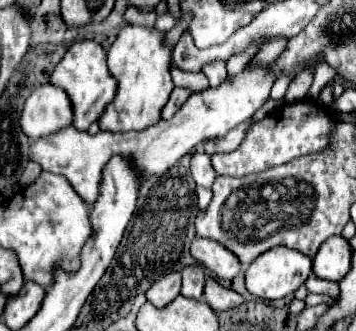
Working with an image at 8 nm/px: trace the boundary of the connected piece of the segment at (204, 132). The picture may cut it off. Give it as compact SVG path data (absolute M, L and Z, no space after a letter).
M273 63L271 65L247 65L241 73L227 75L219 87L209 87L209 89L193 93L169 121L159 121L157 125L145 131L97 133L97 135L87 135L77 129L65 127L65 129L59 129L57 133L51 133L47 137L33 141L29 145L29 159L39 163L43 171L65 177L83 201L93 203L99 193L101 169L105 167L111 155L115 153L129 155L135 167L145 173L145 177L163 175L185 153L191 153L197 147L201 147L203 141L213 139L213 137L223 137L235 125L253 117L253 113L261 109L265 101L269 99L269 91L275 79L277 79L277 73L273 69Z

